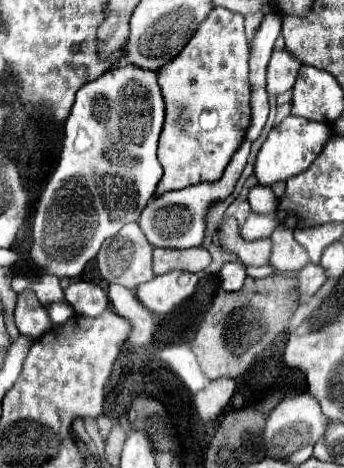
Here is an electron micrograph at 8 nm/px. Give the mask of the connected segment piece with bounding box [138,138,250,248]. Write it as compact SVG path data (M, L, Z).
M244 138L244 142L240 144L240 150L236 150L236 154L232 156L232 162L226 166L224 176L218 182L188 186L184 190L170 190L162 196L154 196L146 204L146 208L142 210L140 220L138 220L138 224L140 224L142 232L146 234L148 242L152 246L158 246L158 248L194 248L194 246L200 246L202 240L204 240L204 230L206 230L204 218L206 218L208 208L214 202L224 200L232 194L234 184L236 184L236 180L240 178L240 174L246 166L248 154L250 154L250 140Z

